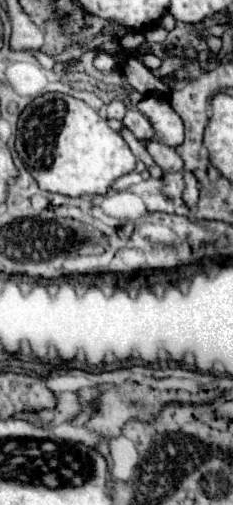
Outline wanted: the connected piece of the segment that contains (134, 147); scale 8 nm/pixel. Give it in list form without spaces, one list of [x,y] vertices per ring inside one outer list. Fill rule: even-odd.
[[[123,127],[121,129],[121,137],[127,141],[127,145],[131,147],[131,151],[133,151],[133,155],[135,157],[139,157],[143,163],[145,163],[145,167],[149,169],[149,173],[151,173],[151,177],[161,177],[163,175],[163,171],[161,171],[161,167],[157,167],[157,163],[153,161],[153,157],[147,153],[147,149],[145,149],[145,145],[127,129],[127,127]]]

